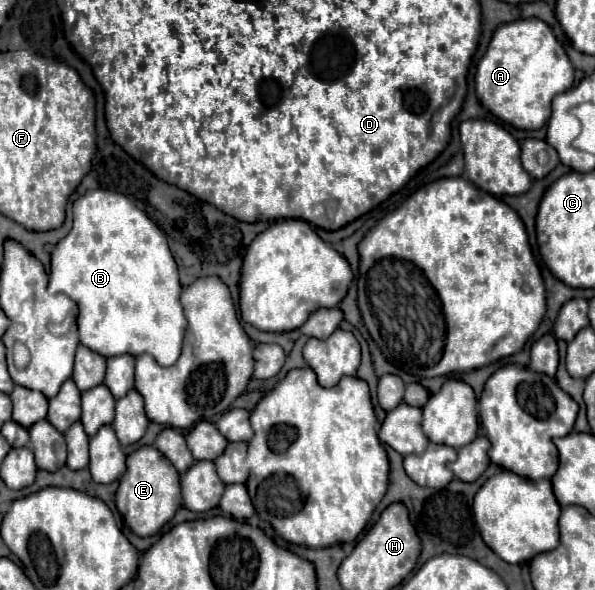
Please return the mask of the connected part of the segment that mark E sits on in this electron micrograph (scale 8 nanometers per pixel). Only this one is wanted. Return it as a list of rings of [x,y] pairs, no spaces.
[[[139,447],[127,457],[127,471],[119,481],[119,489],[115,493],[115,503],[119,513],[123,515],[127,527],[139,535],[149,537],[161,531],[161,527],[175,515],[181,505],[181,489],[179,489],[179,473],[159,453],[155,447]]]

